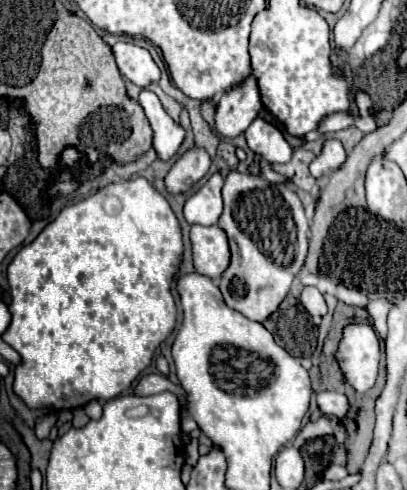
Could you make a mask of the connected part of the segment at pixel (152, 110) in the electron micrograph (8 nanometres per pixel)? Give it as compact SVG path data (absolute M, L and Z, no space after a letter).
M142 91L138 97L138 103L142 105L150 127L154 131L154 149L158 159L168 161L176 155L176 151L180 149L182 141L184 141L184 127L180 123L176 123L160 105L158 97L152 91Z

